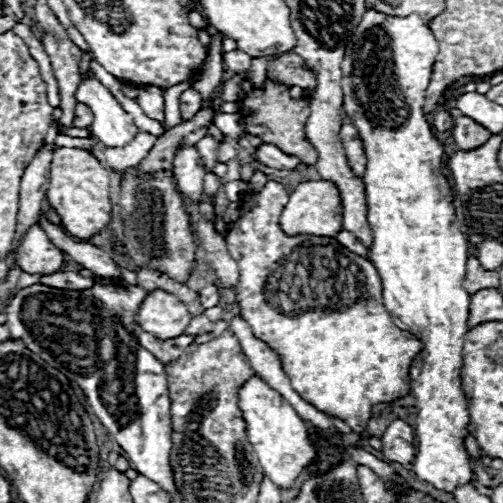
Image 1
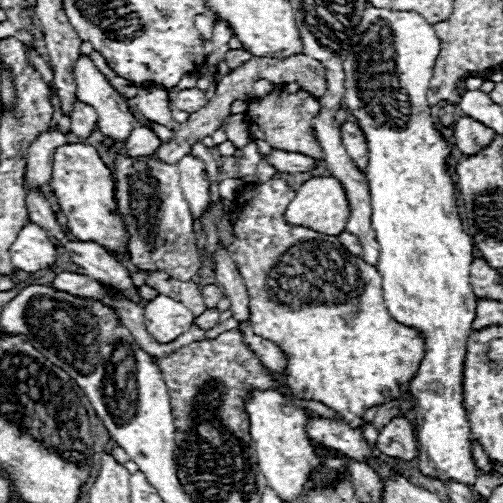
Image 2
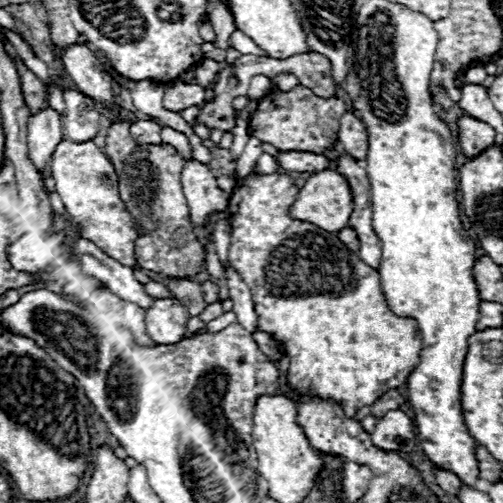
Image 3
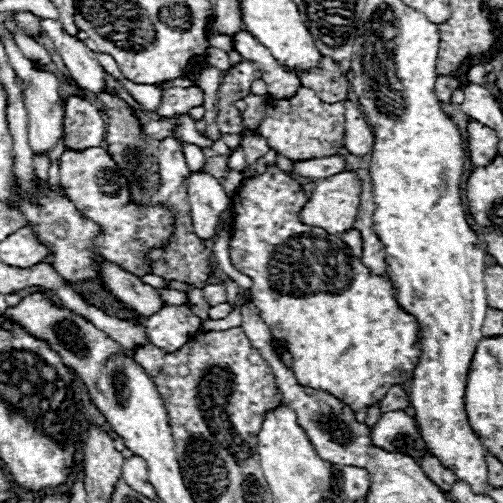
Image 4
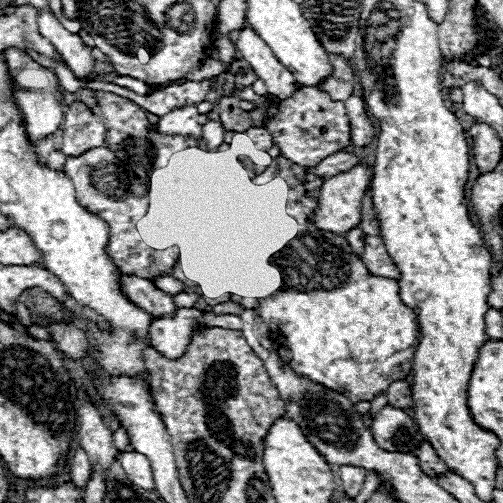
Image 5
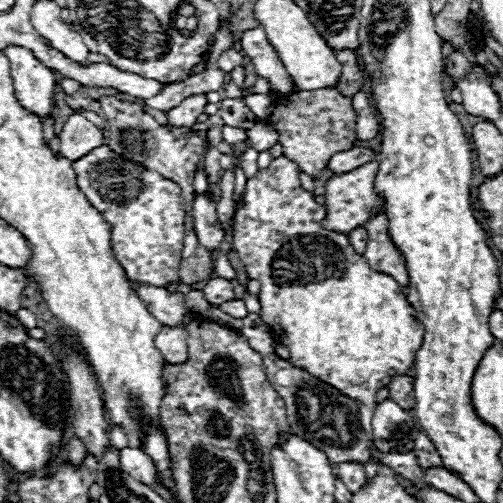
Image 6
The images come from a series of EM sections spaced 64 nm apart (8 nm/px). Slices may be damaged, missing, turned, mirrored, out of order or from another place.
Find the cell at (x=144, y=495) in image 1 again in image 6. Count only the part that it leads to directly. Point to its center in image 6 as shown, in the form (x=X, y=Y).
(x=134, y=462)

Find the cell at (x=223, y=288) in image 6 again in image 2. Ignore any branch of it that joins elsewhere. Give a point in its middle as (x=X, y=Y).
(x=212, y=294)

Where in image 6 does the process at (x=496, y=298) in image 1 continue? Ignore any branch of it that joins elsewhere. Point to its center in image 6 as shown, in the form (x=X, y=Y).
(x=502, y=329)

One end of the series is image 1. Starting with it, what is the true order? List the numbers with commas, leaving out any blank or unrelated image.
1, 2, 3, 4, 5, 6

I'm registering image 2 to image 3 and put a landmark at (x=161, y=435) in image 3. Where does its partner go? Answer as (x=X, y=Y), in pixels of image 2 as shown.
(x=159, y=432)

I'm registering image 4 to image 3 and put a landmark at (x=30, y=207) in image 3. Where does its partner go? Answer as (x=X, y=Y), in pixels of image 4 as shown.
(x=34, y=209)

